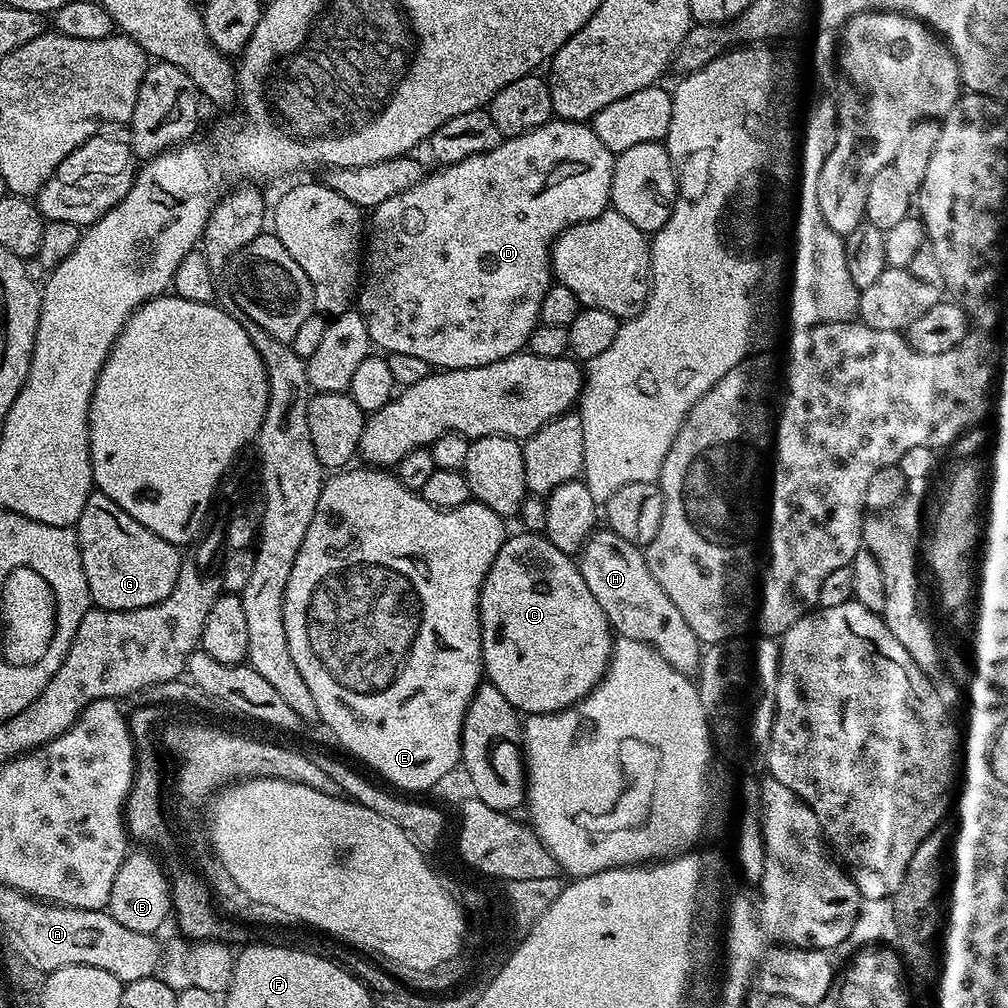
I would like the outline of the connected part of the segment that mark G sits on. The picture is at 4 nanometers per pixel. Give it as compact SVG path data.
M93 491L86 498L86 506L82 506L82 514L75 524L76 541L80 547L82 570L86 574L88 589L92 595L92 604L106 610L142 610L146 606L154 606L162 602L174 590L174 582L178 582L178 570L182 559L181 549L177 545L166 542L166 538L158 538L142 522L130 518L118 502L110 502L106 494Z

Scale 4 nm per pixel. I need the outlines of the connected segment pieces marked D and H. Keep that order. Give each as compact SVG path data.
M553 118L526 134L501 139L494 150L437 167L437 172L429 171L417 184L410 186L410 190L402 190L394 194L394 198L386 198L386 202L371 209L370 227L366 232L366 255L362 260L362 283L358 289L358 311L366 322L373 345L384 354L397 352L422 358L422 362L436 370L486 366L525 351L530 334L540 323L542 298L546 298L546 290L554 283L552 245L570 226L583 220L593 220L598 218L598 214L609 211L615 161L616 156L606 150L606 145L587 123Z
M597 530L580 549L578 563L586 586L590 586L590 594L594 594L598 606L602 606L608 625L617 637L651 644L670 666L685 674L699 669L701 642L694 630L690 630L686 618L682 618L678 606L670 602L666 590L662 590L654 574L650 574L650 566L646 566L646 558L637 545L618 538L613 532Z

